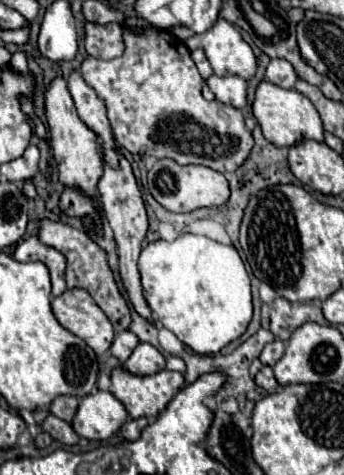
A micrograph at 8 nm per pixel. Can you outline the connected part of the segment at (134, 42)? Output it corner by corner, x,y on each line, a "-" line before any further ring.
126,27
122,37
126,49
120,57
110,61
86,57
80,67
86,83
94,87
98,97
106,103
108,119
118,147
130,151
132,155
152,155
156,159
168,157
174,159
178,165
204,165
220,173
236,171
254,147
254,137
246,129
240,109
224,105
220,101
206,101
202,97
202,79
188,47
180,39
158,27
146,27
144,31

